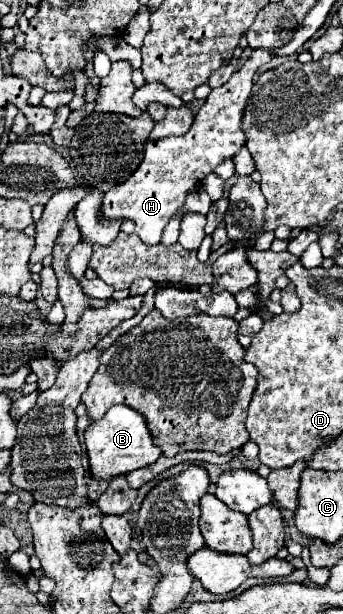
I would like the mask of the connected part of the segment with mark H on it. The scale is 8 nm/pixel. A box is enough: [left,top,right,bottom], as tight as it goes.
[100,50,276,244]

